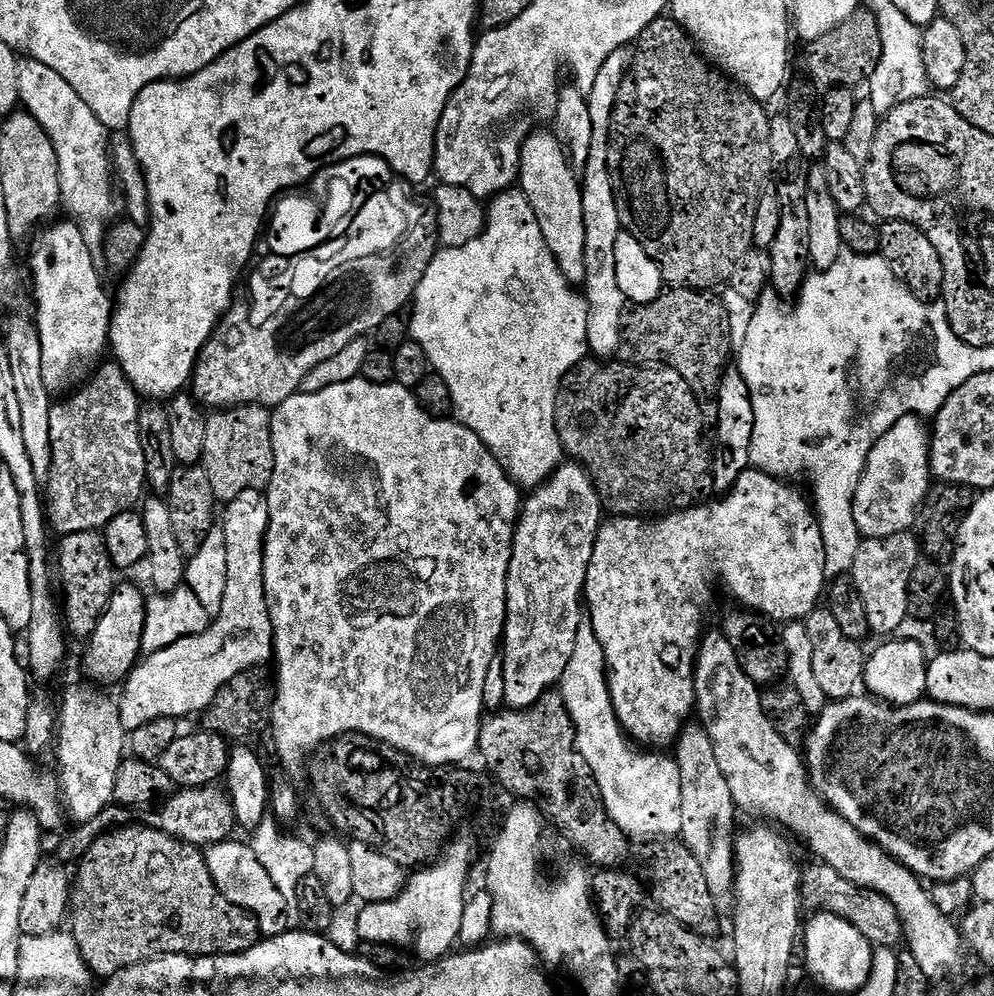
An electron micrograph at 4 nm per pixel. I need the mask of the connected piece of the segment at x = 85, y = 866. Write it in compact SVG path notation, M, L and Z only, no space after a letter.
M147 826L136 827L119 828L116 832L99 836L90 846L90 850L83 853L84 861L81 862L80 869L74 872L74 887L70 901L70 931L74 942L78 942L78 950L93 977L107 978L115 972L121 972L124 968L138 966L142 962L162 956L237 956L260 943L262 937L255 915L246 911L245 908L234 906L234 902L230 902L220 893L204 861L204 852L197 845L183 844L180 840L166 835L165 832L159 832Z

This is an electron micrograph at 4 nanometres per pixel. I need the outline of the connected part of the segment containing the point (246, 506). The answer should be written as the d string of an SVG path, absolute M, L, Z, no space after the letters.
M259 491L247 492L244 496L240 496L234 501L226 504L222 512L222 527L224 529L224 537L226 538L226 598L222 602L222 610L220 615L215 617L208 625L208 631L198 634L197 636L187 636L178 642L174 642L169 648L163 648L157 652L145 655L143 659L137 663L129 674L128 679L122 685L120 698L118 697L118 705L121 712L121 722L124 723L125 729L129 733L138 730L138 726L146 726L146 722L154 722L163 716L173 718L181 718L180 716L188 716L191 712L196 714L203 713L204 709L212 704L213 698L218 694L218 690L222 690L222 686L226 686L226 682L230 682L230 678L234 678L238 674L242 674L248 668L254 668L263 665L265 662L273 659L274 653L272 650L272 619L270 618L270 610L268 609L268 599L266 598L266 586L264 585L264 539L268 533L268 523L270 522L270 510L268 509L267 499Z

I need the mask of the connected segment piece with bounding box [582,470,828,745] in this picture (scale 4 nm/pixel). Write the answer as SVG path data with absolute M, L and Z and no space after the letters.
M749 470L742 474L742 478L738 478L738 482L732 487L732 491L721 495L719 498L713 499L711 502L705 502L703 504L697 504L694 508L685 508L682 512L670 512L661 515L659 518L641 518L638 516L618 516L615 518L608 518L603 521L600 525L600 532L596 535L596 545L594 546L594 554L590 558L590 566L588 567L588 573L586 574L586 582L584 583L584 595L582 597L583 603L586 605L586 616L587 619L592 621L594 626L594 634L598 634L598 642L602 642L602 650L604 651L604 667L608 674L608 689L610 690L610 698L612 699L612 705L614 706L614 714L618 718L618 722L624 728L625 733L637 745L640 744L668 744L671 745L675 741L676 737L680 734L682 725L689 719L688 716L693 715L694 709L696 708L696 661L698 659L698 653L700 651L700 645L702 643L702 633L705 631L704 628L704 612L700 608L704 608L712 600L712 583L716 580L716 572L724 579L724 584L728 587L728 592L736 600L741 600L745 609L753 612L758 612L762 616L771 618L776 622L800 622L803 621L811 612L816 611L818 605L821 603L822 597L826 592L826 577L828 571L826 570L826 550L822 546L822 530L818 526L816 521L816 514L813 505L810 503L807 495L799 496L798 493L792 489L791 483L783 480L778 480L776 477L766 474L765 472L757 472L755 470Z

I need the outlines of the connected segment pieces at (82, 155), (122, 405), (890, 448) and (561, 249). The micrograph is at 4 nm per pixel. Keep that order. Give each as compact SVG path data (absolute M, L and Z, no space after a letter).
M21 59L19 64L19 94L21 105L47 132L58 157L59 190L61 207L69 215L69 221L82 233L83 242L94 258L95 268L103 271L105 259L105 234L117 219L116 202L112 194L114 178L109 149L110 132L90 110L90 106L78 97L70 82L56 70L37 60Z
M114 360L103 363L88 383L50 410L52 465L46 481L46 516L64 536L101 531L118 514L131 511L147 487L138 431L139 393Z
M918 416L902 418L870 450L870 458L864 467L864 474L860 477L860 485L854 494L854 522L858 522L858 530L861 537L869 540L886 538L890 534L909 531L916 523L916 513L920 510L920 504L928 496L928 490L934 477L931 470L931 462L928 457L930 432L925 426L925 421Z
M537 130L529 134L520 155L518 188L528 199L530 206L534 206L538 226L542 226L542 238L546 238L546 246L550 246L550 254L554 254L554 262L558 262L558 268L573 286L583 285L586 278L586 222L582 218L580 185L578 173L570 166L555 131Z

